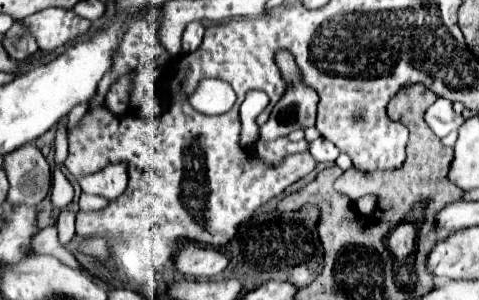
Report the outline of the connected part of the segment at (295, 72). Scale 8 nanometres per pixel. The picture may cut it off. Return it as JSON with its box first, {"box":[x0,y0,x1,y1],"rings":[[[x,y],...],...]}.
{"box":[261,50,319,140],"rings":[[[281,50],[277,52],[275,56],[277,60],[277,68],[283,76],[283,80],[287,82],[287,92],[281,96],[281,100],[273,106],[273,112],[269,116],[269,120],[261,126],[261,140],[275,140],[279,136],[287,136],[289,132],[297,130],[297,128],[309,128],[309,126],[315,126],[315,114],[317,114],[317,104],[319,104],[319,98],[317,98],[317,92],[313,88],[309,88],[307,84],[303,84],[301,80],[301,70],[299,66],[295,64],[293,56],[289,56],[289,52]]]}

